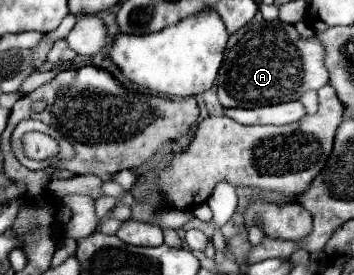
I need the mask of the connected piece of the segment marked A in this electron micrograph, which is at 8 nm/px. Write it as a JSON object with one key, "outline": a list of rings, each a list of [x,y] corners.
{"outline":[[[257,23],[251,25],[237,45],[227,53],[217,81],[219,101],[227,109],[255,109],[287,103],[329,83],[325,47],[319,39],[301,39],[295,27],[289,23]]]}

